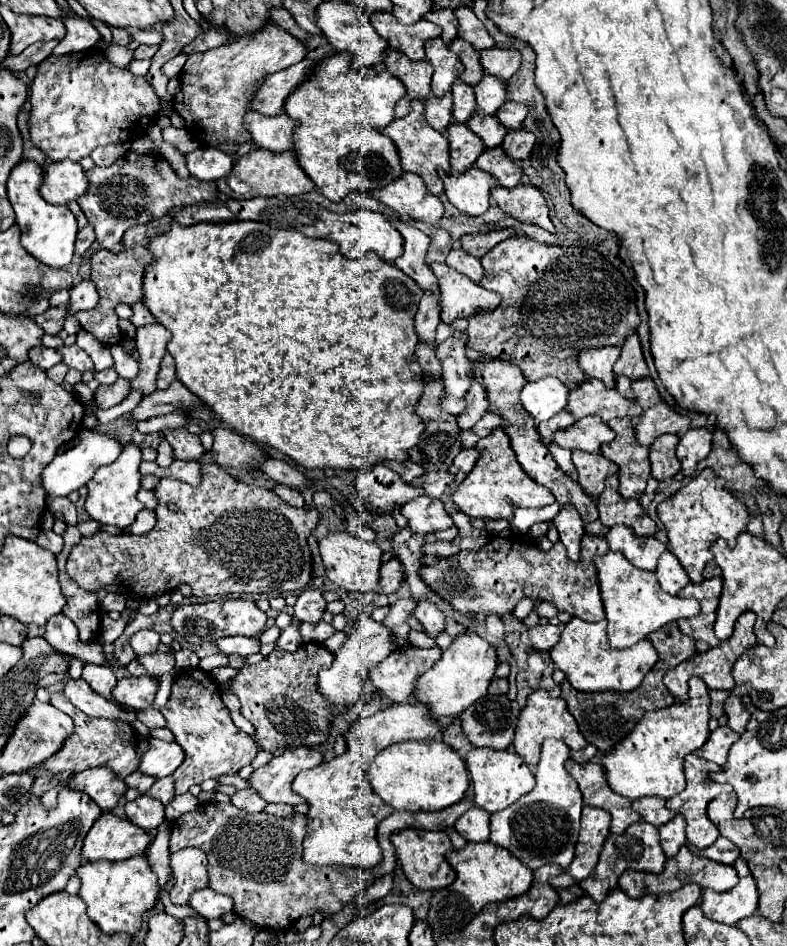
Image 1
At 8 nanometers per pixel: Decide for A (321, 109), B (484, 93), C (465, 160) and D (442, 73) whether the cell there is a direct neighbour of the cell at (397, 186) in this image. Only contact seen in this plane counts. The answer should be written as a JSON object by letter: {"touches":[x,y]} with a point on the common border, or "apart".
{"A":{"touches":[386,184]},"B":"apart","C":"apart","D":"apart"}

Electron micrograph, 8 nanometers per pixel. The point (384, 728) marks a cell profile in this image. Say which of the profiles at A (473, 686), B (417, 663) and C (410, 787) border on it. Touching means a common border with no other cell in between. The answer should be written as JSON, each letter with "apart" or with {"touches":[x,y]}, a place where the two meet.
{"A":{"touches":[426,707]},"B":{"touches":[400,702]},"C":{"touches":[380,752]}}

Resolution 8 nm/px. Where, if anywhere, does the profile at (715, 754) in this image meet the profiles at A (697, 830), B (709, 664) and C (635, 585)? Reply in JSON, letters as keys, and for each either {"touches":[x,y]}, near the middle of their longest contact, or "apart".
{"A":{"touches":[699,757]},"B":"apart","C":"apart"}

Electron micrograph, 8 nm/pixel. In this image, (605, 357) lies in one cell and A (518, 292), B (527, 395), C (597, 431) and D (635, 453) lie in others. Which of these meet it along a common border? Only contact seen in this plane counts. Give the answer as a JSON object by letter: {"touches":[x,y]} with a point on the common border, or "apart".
{"A":{"touches":[590,348]},"B":"apart","C":"apart","D":"apart"}

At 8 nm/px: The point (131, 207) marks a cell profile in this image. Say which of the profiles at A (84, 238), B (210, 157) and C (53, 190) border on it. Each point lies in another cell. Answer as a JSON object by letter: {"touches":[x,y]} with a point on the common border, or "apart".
{"A":{"touches":[86,219]},"B":{"touches":[201,179]},"C":{"touches":[87,185]}}

